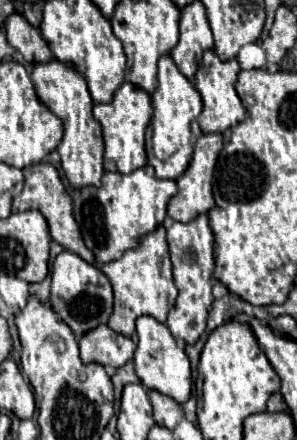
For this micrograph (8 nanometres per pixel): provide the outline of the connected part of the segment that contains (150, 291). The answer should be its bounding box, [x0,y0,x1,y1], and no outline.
[101,228,177,338]

